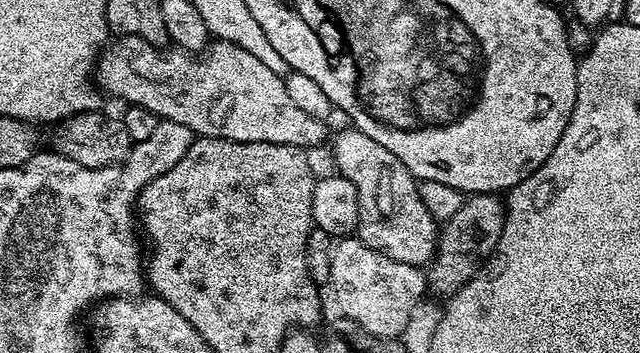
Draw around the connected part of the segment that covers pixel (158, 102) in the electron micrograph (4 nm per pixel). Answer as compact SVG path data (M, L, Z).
M120 36L113 42L103 47L96 61L97 87L103 93L111 92L118 100L127 100L127 105L152 110L152 114L163 120L188 126L195 137L215 136L236 142L276 142L303 150L311 150L326 140L326 122L312 118L312 114L304 114L304 110L298 109L292 98L288 98L285 79L268 70L259 59L240 46L215 39L205 50L191 54L185 50L162 52L166 50L135 36Z

